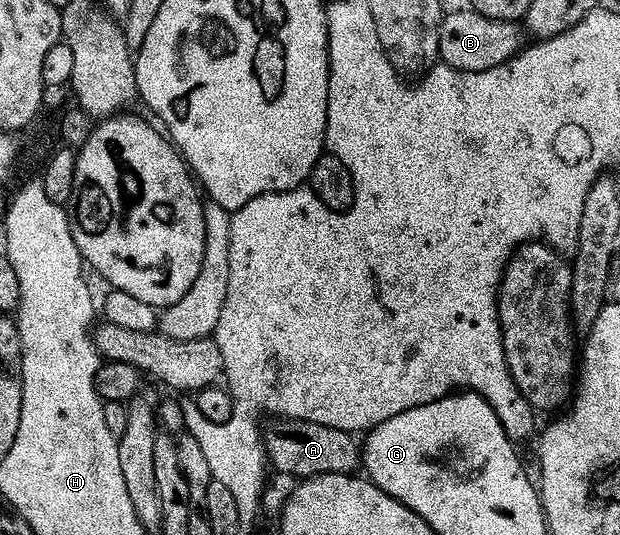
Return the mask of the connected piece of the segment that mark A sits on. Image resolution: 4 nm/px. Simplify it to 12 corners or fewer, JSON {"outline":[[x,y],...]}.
{"outline":[[279,418],[264,431],[271,468],[348,475],[360,467],[351,432]]}

